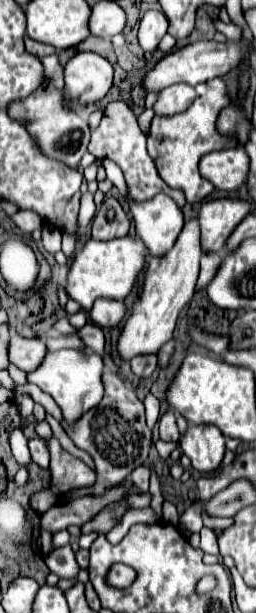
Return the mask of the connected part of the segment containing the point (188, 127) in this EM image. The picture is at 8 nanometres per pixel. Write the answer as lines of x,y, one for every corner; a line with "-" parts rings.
214,78
214,80
202,82
202,84
196,86
196,100
192,102
192,106
186,112
174,114
170,118
154,118
152,120
150,136
148,136
148,152
150,152
152,160
156,162
156,168
162,176
162,180
170,188
182,190
190,204
202,202
214,190
214,186
208,180
202,180
202,176
198,172
200,156
208,154
208,152
214,152
214,150
224,150
224,148
238,146
236,140
224,138
216,130
218,112
224,106
228,106
230,102
232,100
228,96
224,80

